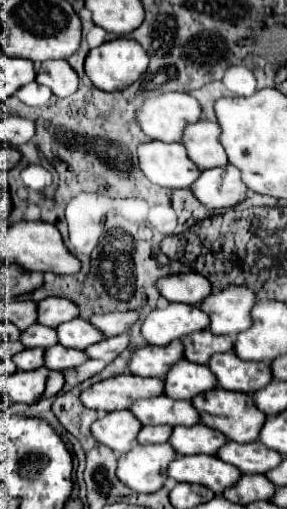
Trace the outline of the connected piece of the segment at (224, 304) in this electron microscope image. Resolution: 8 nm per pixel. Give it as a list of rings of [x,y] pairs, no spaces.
[[[229,286],[213,296],[205,298],[199,306],[211,318],[211,332],[221,336],[237,336],[251,328],[251,310],[257,304],[257,296],[247,286]]]

